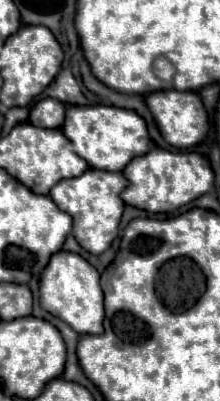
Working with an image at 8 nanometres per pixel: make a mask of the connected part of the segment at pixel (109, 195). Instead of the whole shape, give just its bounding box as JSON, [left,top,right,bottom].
[51,168,125,254]

